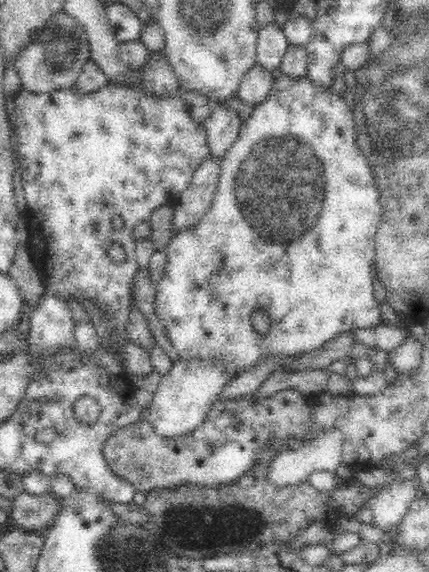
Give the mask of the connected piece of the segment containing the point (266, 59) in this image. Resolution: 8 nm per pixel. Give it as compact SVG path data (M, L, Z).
M276 24L258 28L258 64L264 70L274 72L282 68L282 56L286 54L288 38Z

